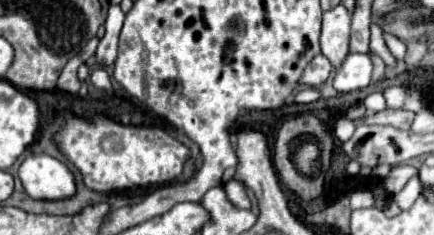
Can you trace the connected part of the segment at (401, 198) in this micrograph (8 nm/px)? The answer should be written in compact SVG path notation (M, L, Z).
M410 179L410 181L406 183L406 187L404 187L398 195L394 195L394 201L398 203L400 209L408 209L410 203L416 201L416 191L418 191L416 181L418 181L418 179Z

